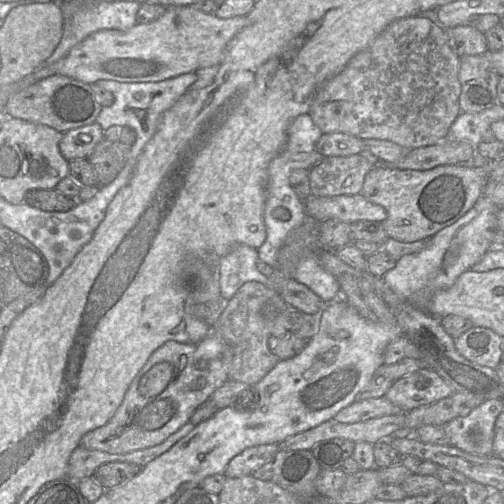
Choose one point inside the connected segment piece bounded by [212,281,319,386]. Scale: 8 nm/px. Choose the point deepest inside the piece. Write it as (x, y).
(256, 312)

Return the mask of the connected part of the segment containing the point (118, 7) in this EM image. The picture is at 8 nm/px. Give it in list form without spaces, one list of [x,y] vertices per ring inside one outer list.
[[[91,1],[64,20],[63,34],[44,65],[54,65],[89,35],[100,30],[128,30],[136,22],[140,3],[134,1]]]

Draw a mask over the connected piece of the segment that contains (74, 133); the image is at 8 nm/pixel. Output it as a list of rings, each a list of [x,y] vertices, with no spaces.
[[[94,122],[63,133],[59,143],[60,153],[69,162],[88,158],[95,146],[104,139],[103,131],[102,127]]]

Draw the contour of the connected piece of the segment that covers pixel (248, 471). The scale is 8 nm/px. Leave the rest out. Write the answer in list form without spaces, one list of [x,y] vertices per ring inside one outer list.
[[[262,444],[246,448],[228,463],[223,473],[226,478],[251,476],[254,471],[270,461],[279,450],[279,444]]]

